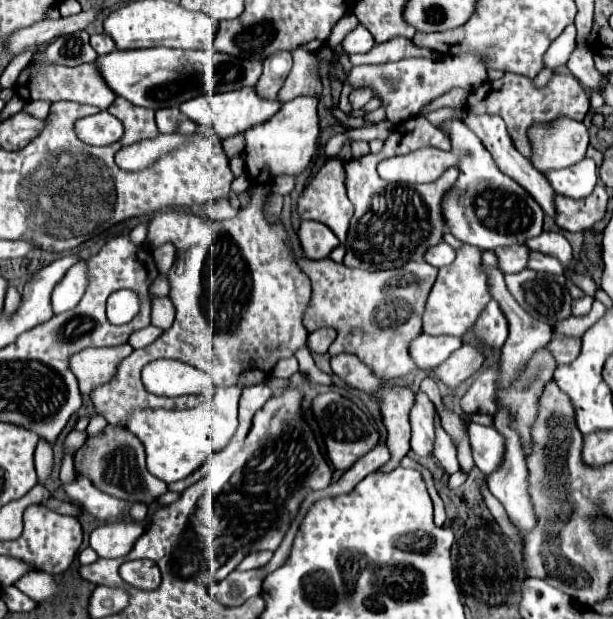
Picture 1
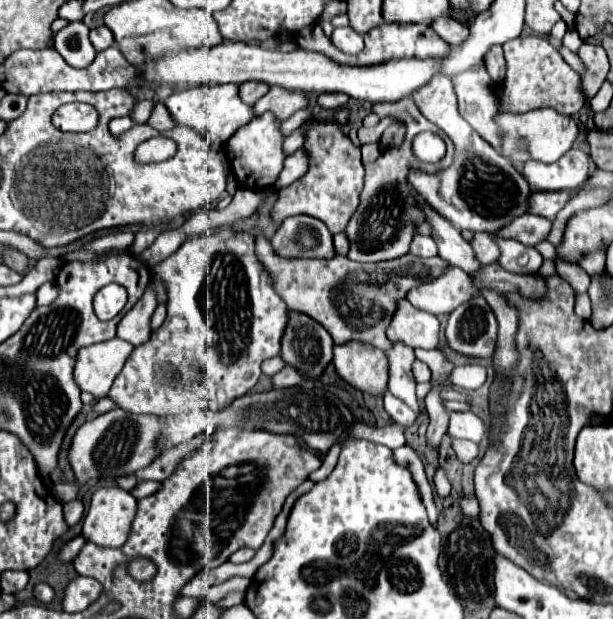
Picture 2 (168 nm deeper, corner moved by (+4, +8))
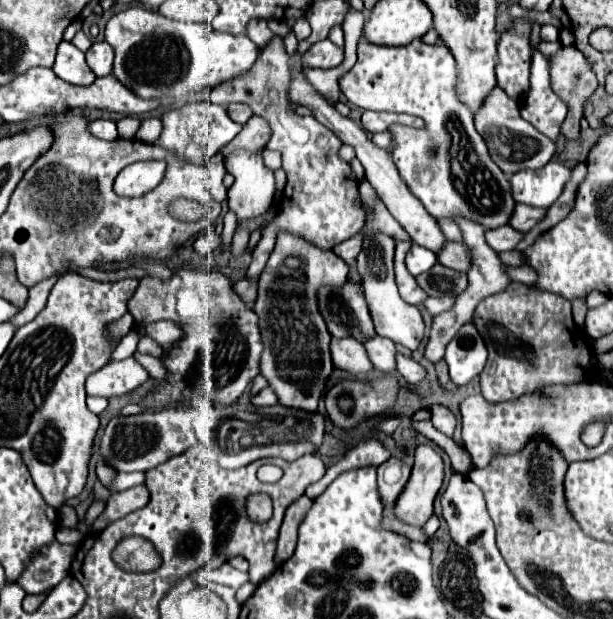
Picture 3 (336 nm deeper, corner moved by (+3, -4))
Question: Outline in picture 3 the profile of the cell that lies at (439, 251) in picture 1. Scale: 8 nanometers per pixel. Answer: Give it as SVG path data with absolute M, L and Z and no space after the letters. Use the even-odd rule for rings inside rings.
M417 244L411 246L411 250L407 252L407 258L405 258L405 266L411 276L419 276L419 274L427 272L435 262L437 262L435 254L423 246L417 246Z

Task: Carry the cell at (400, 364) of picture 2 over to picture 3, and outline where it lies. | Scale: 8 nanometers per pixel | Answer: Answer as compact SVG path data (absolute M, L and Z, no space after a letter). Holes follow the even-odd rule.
M371 336L365 344L365 350L367 350L367 356L371 360L371 364L381 370L383 374L387 372L393 372L395 370L395 344L387 338L381 338L381 336Z

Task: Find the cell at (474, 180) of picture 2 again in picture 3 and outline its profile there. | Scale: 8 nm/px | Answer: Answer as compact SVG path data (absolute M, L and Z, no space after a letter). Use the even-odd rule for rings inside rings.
M365 38L359 40L357 46L357 62L355 66L339 80L341 92L347 96L347 100L359 108L367 110L385 110L385 112L403 112L403 114L415 114L421 116L425 122L425 128L419 130L401 130L401 136L393 136L395 148L391 152L393 162L411 190L415 198L421 200L421 204L427 208L427 212L435 218L453 218L457 212L463 218L475 220L483 224L485 230L505 226L511 218L511 212L515 208L515 200L511 198L511 186L507 184L505 174L499 170L499 166L491 160L485 140L477 134L473 126L473 112L459 100L457 84L459 74L455 66L455 58L451 56L449 48L443 44L423 44L421 40L413 40L407 46L377 46L369 44ZM429 146L435 148L435 152L429 156Z

